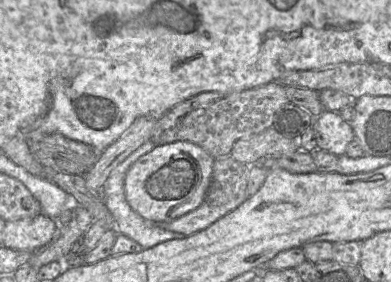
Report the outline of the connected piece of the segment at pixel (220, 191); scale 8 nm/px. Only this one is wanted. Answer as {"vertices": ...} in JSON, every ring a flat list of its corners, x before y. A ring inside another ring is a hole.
{"vertices":[[230,155,216,158,213,164,210,186,202,204,179,218,167,223,156,224,163,226,163,228,169,231,181,233,184,236,189,236,206,229,247,200,249,197,247,192,249,168,249,165,236,161]]}

